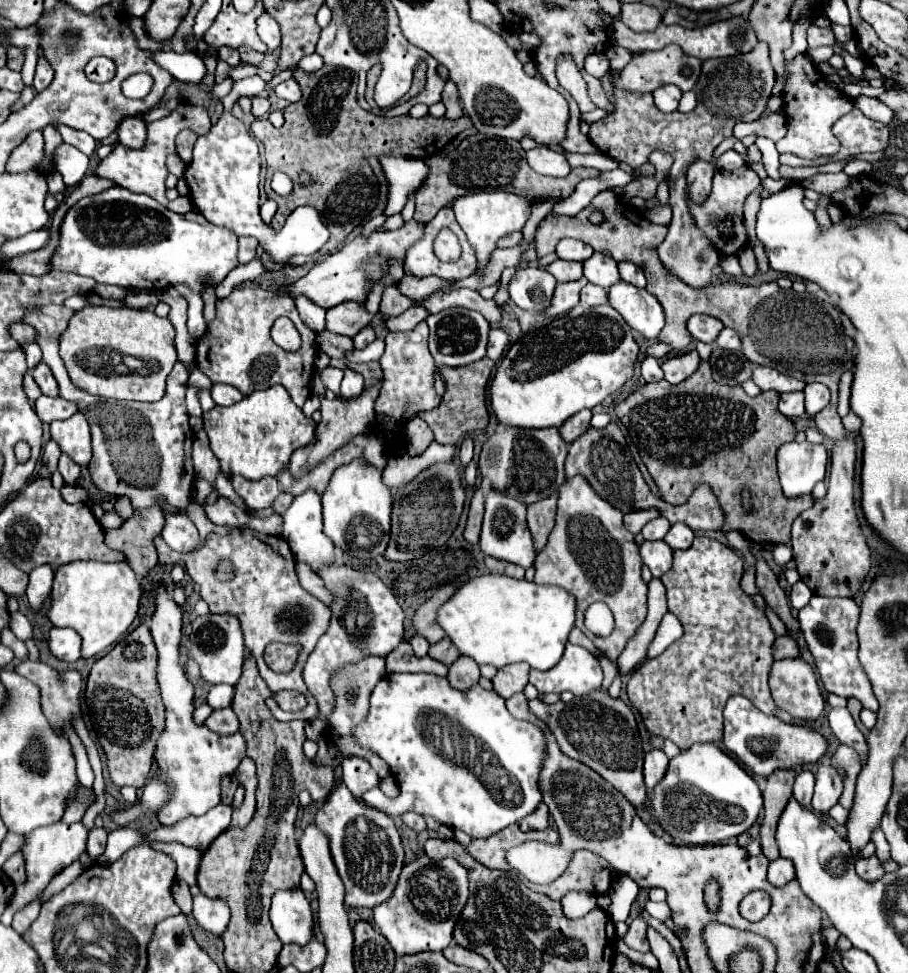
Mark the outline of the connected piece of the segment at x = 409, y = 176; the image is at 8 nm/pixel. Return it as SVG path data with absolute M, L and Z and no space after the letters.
M381 155L379 161L389 181L389 203L385 209L385 215L389 217L401 213L407 195L419 189L419 185L427 177L427 165L421 159L407 159L393 155Z

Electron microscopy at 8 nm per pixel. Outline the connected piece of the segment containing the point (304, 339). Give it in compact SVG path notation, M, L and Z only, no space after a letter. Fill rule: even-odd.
M233 289L231 295L217 299L215 319L207 325L205 335L199 339L197 347L197 365L211 377L213 383L227 383L237 387L243 395L249 395L257 389L267 389L275 383L281 383L289 393L295 405L303 407L309 397L309 373L313 377L315 365L313 355L317 351L315 333L303 325L299 319L297 307L289 295L265 289ZM277 317L289 317L297 331L301 333L301 347L297 351L285 351L273 343L269 331Z

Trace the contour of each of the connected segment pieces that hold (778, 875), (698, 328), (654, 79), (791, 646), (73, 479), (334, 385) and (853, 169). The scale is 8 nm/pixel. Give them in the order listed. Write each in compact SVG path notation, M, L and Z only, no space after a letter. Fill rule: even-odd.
M775 859L769 863L769 883L775 887L787 885L791 879L795 879L795 869L789 859Z
M693 315L687 319L687 331L691 333L693 339L703 343L713 343L721 329L723 329L723 323L709 315Z
M667 45L661 51L641 51L631 57L631 61L615 77L615 89L627 89L631 93L653 93L657 87L673 83L681 91L691 91L701 73L701 61L685 55L677 45Z
M785 635L785 637L777 637L775 639L775 645L773 645L773 657L775 659L795 659L799 657L799 647L797 647L797 641L791 637L791 635Z
M63 453L61 459L59 459L59 473L63 475L67 485L77 485L79 477L81 477L81 467Z
M327 367L327 369L323 369L323 371L319 371L321 373L321 379L323 379L323 383L325 383L325 387L327 389L331 389L331 391L335 391L339 399L343 399L343 397L339 394L339 383L341 383L341 379L343 379L343 369L337 369L337 367Z
M853 159L853 161L849 161L849 163L845 165L843 171L845 171L849 177L855 177L855 175L869 175L869 173L873 171L873 165L867 163L867 161L857 161L857 159Z

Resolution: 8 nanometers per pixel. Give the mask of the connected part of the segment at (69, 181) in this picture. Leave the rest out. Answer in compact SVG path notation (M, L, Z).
M62 143L55 149L55 169L63 175L67 189L84 178L88 165L89 158L72 145Z

